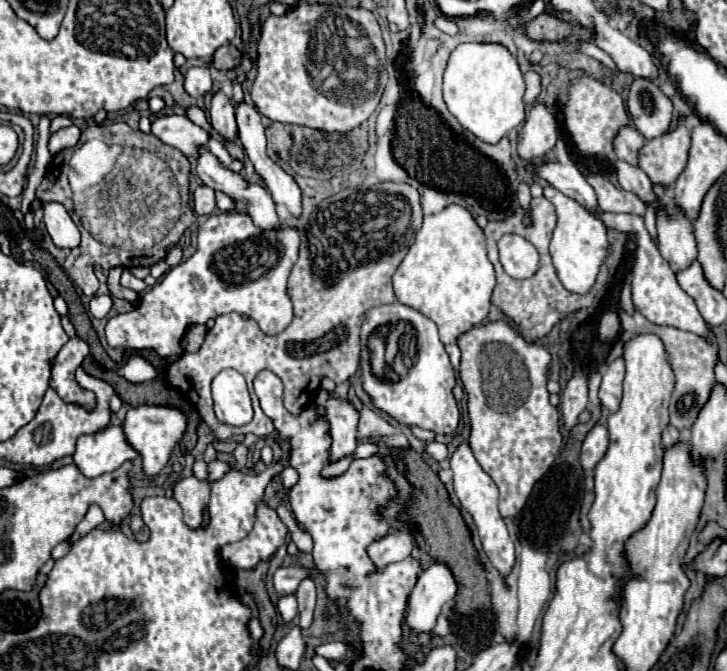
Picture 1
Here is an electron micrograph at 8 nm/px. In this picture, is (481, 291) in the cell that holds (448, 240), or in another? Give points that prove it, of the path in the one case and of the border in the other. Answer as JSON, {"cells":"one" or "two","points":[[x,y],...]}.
{"cells":"one","points":[[483,288]]}

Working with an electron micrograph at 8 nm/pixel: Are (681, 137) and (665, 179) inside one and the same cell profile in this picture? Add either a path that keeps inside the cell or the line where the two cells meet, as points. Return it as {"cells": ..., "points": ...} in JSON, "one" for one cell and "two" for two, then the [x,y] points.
{"cells":"one","points":[[668,155]]}

